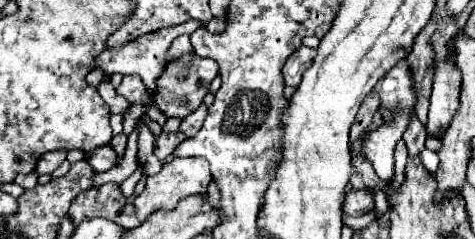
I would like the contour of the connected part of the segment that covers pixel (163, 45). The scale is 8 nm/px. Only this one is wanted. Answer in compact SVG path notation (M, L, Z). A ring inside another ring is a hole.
M187 21L187 23L181 23L177 27L169 27L169 29L161 29L161 31L155 31L155 33L147 33L143 37L137 37L135 41L125 43L117 49L105 49L95 57L95 69L101 69L105 75L115 75L115 73L139 75L143 79L143 83L147 85L147 91L153 93L155 79L165 69L165 65L163 65L165 63L165 51L169 51L171 41L179 35L191 35L197 27L199 27L197 21Z

